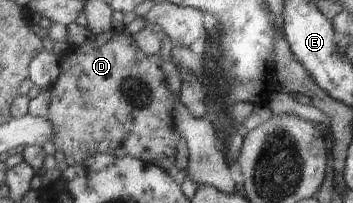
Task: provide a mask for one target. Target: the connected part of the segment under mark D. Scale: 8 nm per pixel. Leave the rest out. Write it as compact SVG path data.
M114 29L107 34L100 34L100 38L94 36L82 46L71 46L62 53L62 76L56 81L54 90L51 90L51 113L48 118L56 128L52 148L58 148L65 154L70 167L104 153L136 157L170 171L170 168L174 168L174 146L177 148L182 134L172 126L172 104L160 104L174 100L174 92L168 90L160 66L160 54L148 54L138 44L135 35L116 32Z

